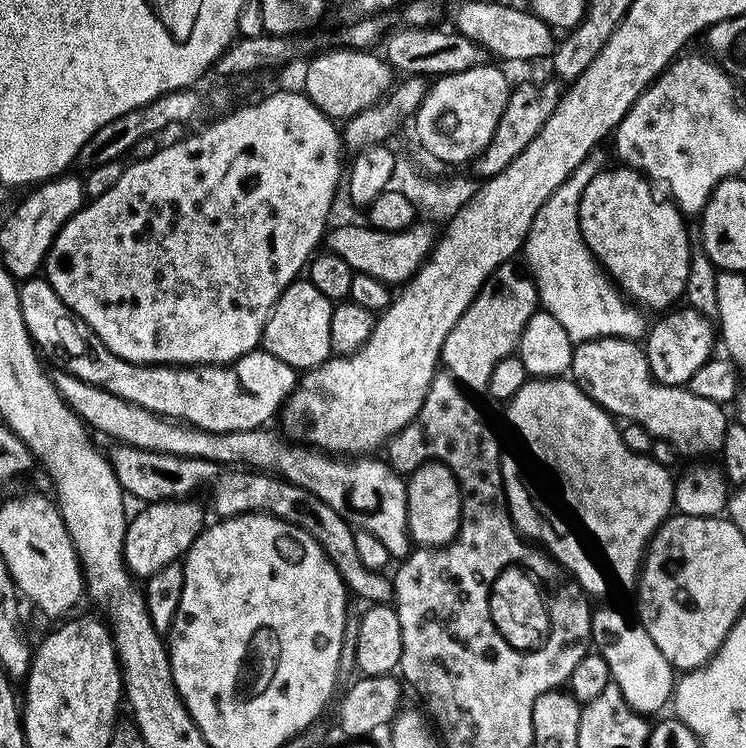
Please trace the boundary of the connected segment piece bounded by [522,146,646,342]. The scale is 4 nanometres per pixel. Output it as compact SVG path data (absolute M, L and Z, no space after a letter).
M597 146L585 160L578 162L578 166L574 166L574 170L568 175L566 182L562 182L562 186L558 186L558 190L554 190L554 194L550 194L550 198L546 198L546 202L542 202L538 214L534 214L534 222L530 226L528 237L524 239L522 249L526 271L536 283L536 293L540 299L539 307L545 312L554 314L554 318L558 318L558 322L562 322L566 334L570 334L573 342L606 336L624 336L627 340L639 341L646 332L646 322L644 324L643 316L645 313L635 303L630 302L629 297L617 288L615 280L600 267L599 262L596 261L596 255L588 249L582 238L580 199L586 186L590 186L590 178L594 178L599 172L604 171L609 163L607 160L608 156L603 152L603 147Z

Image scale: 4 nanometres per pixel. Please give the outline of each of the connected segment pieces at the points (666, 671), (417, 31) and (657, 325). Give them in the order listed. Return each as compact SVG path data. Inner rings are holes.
M599 608L592 613L592 639L595 651L610 666L612 683L622 690L622 698L638 713L656 712L674 696L674 669L662 650L654 646L654 638L646 634L639 619L627 616L620 608Z
M397 27L383 37L383 59L387 60L389 68L404 76L422 76L435 78L449 76L462 70L470 70L475 64L485 63L486 53L480 45L461 32L449 30L443 32L443 27L405 28Z
M689 306L677 307L663 313L649 327L644 338L644 353L653 379L662 385L687 385L694 372L713 355L716 328L713 321Z

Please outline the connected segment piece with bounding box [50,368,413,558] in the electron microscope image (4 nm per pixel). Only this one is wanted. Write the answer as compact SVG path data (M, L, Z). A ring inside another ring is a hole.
M53 369L50 375L60 396L70 405L76 416L89 429L114 438L117 443L180 457L200 457L226 466L244 465L252 470L275 474L281 480L289 480L291 484L302 486L302 490L310 490L315 496L322 498L322 502L326 502L326 506L333 510L338 510L338 514L342 514L342 518L346 518L353 529L370 530L374 538L386 545L389 557L403 558L409 555L413 547L412 537L408 534L406 512L408 486L405 477L394 471L387 459L341 458L336 454L295 443L279 431L268 432L267 427L234 432L202 431L192 425L155 415L144 407L128 403L117 395L82 382L60 369Z

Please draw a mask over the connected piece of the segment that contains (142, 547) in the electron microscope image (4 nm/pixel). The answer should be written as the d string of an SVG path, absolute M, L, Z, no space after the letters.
M185 498L148 502L141 507L144 509L137 516L129 519L124 535L124 564L133 577L147 578L158 574L162 566L177 563L187 553L188 547L200 537L206 527L206 519L203 506L194 501Z

